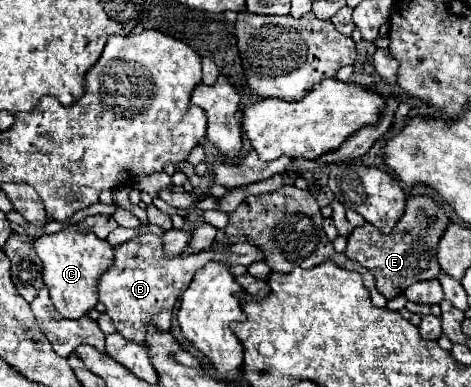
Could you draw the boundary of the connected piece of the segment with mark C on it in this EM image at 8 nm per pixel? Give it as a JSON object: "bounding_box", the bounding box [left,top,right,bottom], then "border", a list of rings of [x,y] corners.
{"bounding_box":[35,226,113,320],"border":[[[69,226],[57,234],[45,234],[35,240],[37,256],[43,262],[43,280],[49,288],[51,300],[55,304],[55,310],[63,318],[77,320],[79,316],[85,316],[91,308],[95,308],[97,300],[97,282],[99,276],[105,272],[105,268],[111,266],[113,248],[107,240],[99,240],[97,236],[83,234],[75,226]]]}

